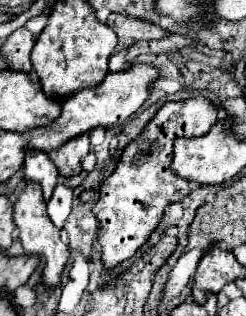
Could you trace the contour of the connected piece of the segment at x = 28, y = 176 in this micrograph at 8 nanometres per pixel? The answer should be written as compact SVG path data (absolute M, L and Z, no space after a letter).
M29 151L25 155L25 181L39 183L43 189L43 199L49 201L53 187L57 183L57 169L53 161L43 151Z

